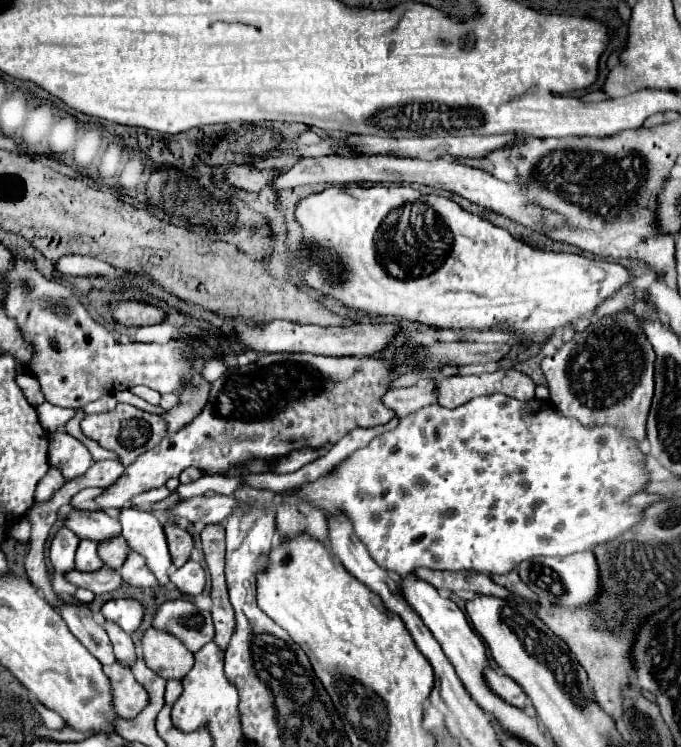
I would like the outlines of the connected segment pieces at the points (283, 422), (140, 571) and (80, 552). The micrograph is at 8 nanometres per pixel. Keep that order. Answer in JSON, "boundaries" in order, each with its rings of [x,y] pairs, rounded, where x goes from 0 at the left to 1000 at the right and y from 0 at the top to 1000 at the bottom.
{"boundaries":[[[[398,473],[386,481],[389,486],[374,483],[351,494],[336,494],[325,502],[310,515],[307,537],[298,550],[269,574],[248,580],[228,601],[210,606],[210,612],[204,612],[195,622],[184,625],[181,639],[140,668],[142,679],[178,681],[198,663],[239,652],[251,639],[263,639],[278,625],[289,625],[304,636],[327,636],[354,625],[366,614],[401,620],[427,604],[471,601],[495,593],[521,572],[562,569],[580,558],[580,550],[568,548],[559,537],[559,531],[574,521],[574,510],[583,505],[580,483],[559,478],[483,478],[463,473]]],[[[192,738],[181,754],[181,759],[175,762],[175,770],[181,772],[184,780],[195,783],[195,786],[222,786],[231,783],[228,770],[216,762],[210,746],[198,738]]],[[[122,722],[113,732],[110,762],[113,764],[142,764],[148,759],[151,754],[145,751],[145,743],[142,743],[142,727],[134,722]]]]}

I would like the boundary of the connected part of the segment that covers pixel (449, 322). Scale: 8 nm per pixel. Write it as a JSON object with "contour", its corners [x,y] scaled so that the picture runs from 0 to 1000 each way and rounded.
{"contour":[[[551,248],[551,250],[483,250],[474,258],[465,261],[454,261],[448,264],[436,282],[436,296],[445,301],[445,312],[448,320],[457,325],[463,325],[463,344],[460,352],[448,360],[445,371],[448,379],[465,390],[471,390],[480,398],[495,400],[501,408],[512,411],[512,414],[524,414],[524,416],[536,416],[536,419],[557,419],[557,422],[574,422],[574,424],[586,424],[586,427],[601,427],[601,430],[612,430],[621,435],[636,435],[636,438],[659,438],[659,440],[724,440],[727,435],[753,440],[759,446],[765,446],[768,456],[777,456],[777,446],[794,446],[800,454],[806,454],[812,448],[815,440],[821,440],[824,435],[847,427],[847,424],[859,424],[868,422],[874,416],[874,411],[897,398],[909,384],[915,384],[924,376],[924,365],[918,357],[912,357],[909,352],[900,349],[883,349],[883,347],[865,347],[856,341],[841,341],[841,339],[812,339],[812,336],[797,336],[797,333],[786,333],[774,325],[765,325],[759,320],[753,320],[742,307],[733,307],[727,301],[721,301],[718,296],[706,293],[703,288],[692,288],[686,282],[680,282],[668,269],[645,264],[645,261],[618,261],[615,256],[609,256],[601,248]]]}

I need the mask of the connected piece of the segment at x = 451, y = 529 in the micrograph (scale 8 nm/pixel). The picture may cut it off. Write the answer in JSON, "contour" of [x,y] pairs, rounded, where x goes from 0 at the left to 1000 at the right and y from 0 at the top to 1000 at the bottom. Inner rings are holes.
{"contour":[[[727,526],[715,531],[698,531],[668,548],[656,548],[648,542],[627,542],[586,564],[586,569],[574,577],[565,577],[542,590],[542,596],[518,604],[510,614],[504,614],[498,622],[492,622],[486,631],[474,633],[465,644],[445,647],[430,655],[430,660],[451,676],[471,681],[480,692],[510,692],[518,703],[521,716],[527,724],[539,732],[545,746],[568,762],[580,772],[595,772],[606,767],[612,759],[627,759],[636,764],[700,764],[712,767],[718,772],[724,770],[744,770],[750,764],[759,764],[762,756],[783,746],[830,746],[841,740],[871,738],[877,730],[903,724],[903,719],[915,716],[918,711],[930,708],[944,695],[944,684],[924,676],[924,668],[941,657],[950,655],[956,647],[950,628],[950,609],[938,598],[935,590],[927,590],[924,582],[918,582],[918,574],[906,569],[856,569],[844,558],[833,558],[815,548],[809,537],[797,534],[777,534],[777,537],[759,537],[753,531]]]}

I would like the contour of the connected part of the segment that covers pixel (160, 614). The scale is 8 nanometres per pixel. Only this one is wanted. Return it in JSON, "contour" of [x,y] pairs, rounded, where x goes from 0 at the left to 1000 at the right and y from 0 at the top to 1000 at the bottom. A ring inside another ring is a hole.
{"contour":[[[257,802],[231,813],[225,839],[257,850],[280,874],[313,858],[313,831],[304,818],[292,818],[280,805]]]}

